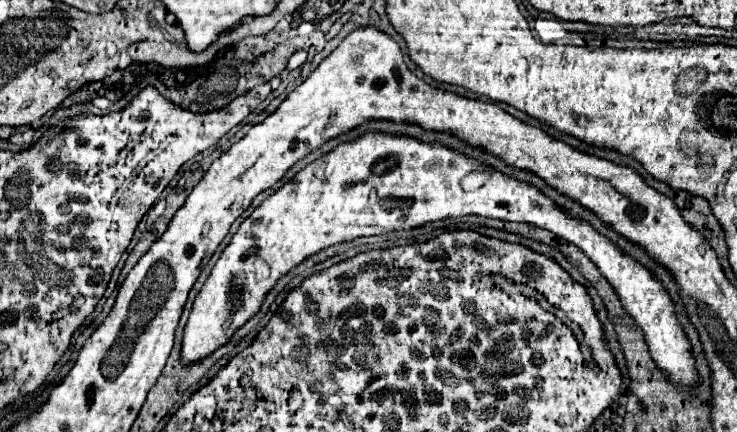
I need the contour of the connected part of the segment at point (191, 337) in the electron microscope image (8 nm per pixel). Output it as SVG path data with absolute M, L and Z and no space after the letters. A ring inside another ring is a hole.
M370 132L360 136L358 140L350 144L340 144L330 154L324 154L322 158L310 162L304 170L300 170L288 184L284 184L280 190L276 190L272 196L268 196L238 228L238 232L232 236L230 244L224 248L222 256L218 258L216 266L212 268L210 276L206 278L202 290L198 292L190 318L184 326L184 338L182 338L182 366L190 366L194 362L200 362L202 358L210 356L214 350L222 348L232 334L244 326L264 304L266 294L276 286L276 282L286 276L292 268L302 264L306 258L318 254L320 250L328 246L336 246L342 242L356 240L360 236L376 236L386 234L392 230L414 230L430 222L438 222L444 218L458 218L458 216L484 216L484 218L498 218L508 222L526 222L534 224L538 228L546 228L554 232L556 236L576 244L606 276L606 280L614 286L616 294L622 300L622 306L626 312L640 324L646 336L648 350L662 372L666 372L676 384L682 388L694 386L696 380L696 368L694 368L694 356L690 350L690 342L684 336L684 330L680 328L674 304L662 284L652 276L650 270L622 254L618 246L614 246L606 236L598 234L588 222L576 220L568 214L564 214L550 198L546 198L540 190L536 190L530 184L518 182L516 178L508 178L504 174L490 174L490 178L474 188L464 190L460 186L460 180L474 170L488 170L488 166L480 164L478 160L464 156L460 152L454 152L450 148L444 148L440 144L428 144L422 140L414 140L408 136L390 136L380 132Z

